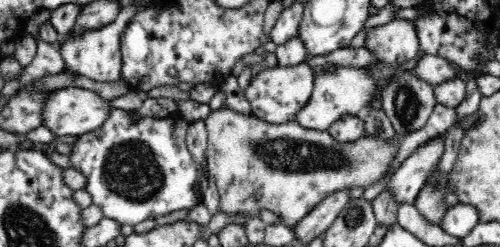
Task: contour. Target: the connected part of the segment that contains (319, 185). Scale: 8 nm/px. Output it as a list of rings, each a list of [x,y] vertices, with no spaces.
[[[225,107],[223,109],[218,109],[218,110],[212,110],[210,115],[205,119],[205,123],[206,123],[207,133],[208,133],[206,163],[209,169],[208,172],[209,174],[212,175],[212,179],[214,179],[214,182],[218,189],[218,194],[220,198],[219,210],[222,211],[222,213],[226,213],[226,215],[232,215],[232,217],[234,215],[240,215],[240,217],[244,219],[244,224],[240,224],[242,225],[242,227],[244,227],[245,224],[250,219],[253,219],[254,217],[259,217],[260,211],[266,209],[266,210],[271,210],[272,212],[278,214],[278,216],[280,216],[281,218],[281,222],[284,225],[293,228],[296,224],[298,224],[298,222],[301,222],[302,218],[304,218],[313,208],[316,208],[324,199],[327,199],[328,197],[332,196],[336,191],[341,191],[342,189],[352,189],[352,188],[361,188],[362,190],[364,190],[367,189],[369,186],[372,186],[376,181],[381,181],[386,177],[388,177],[389,180],[389,178],[394,174],[394,172],[396,172],[396,171],[392,171],[392,168],[394,168],[394,162],[396,162],[396,158],[398,158],[398,154],[400,154],[400,146],[402,146],[401,137],[398,135],[396,136],[396,138],[393,138],[393,136],[392,138],[382,138],[381,136],[377,136],[377,134],[368,134],[367,132],[362,134],[360,138],[356,138],[356,140],[352,140],[352,142],[338,142],[327,130],[312,130],[310,128],[304,128],[297,120],[292,122],[285,122],[284,124],[272,124],[271,122],[266,122],[265,120],[262,120],[254,116],[253,114],[247,115],[244,113],[239,113],[238,111],[229,109],[228,107]]]

